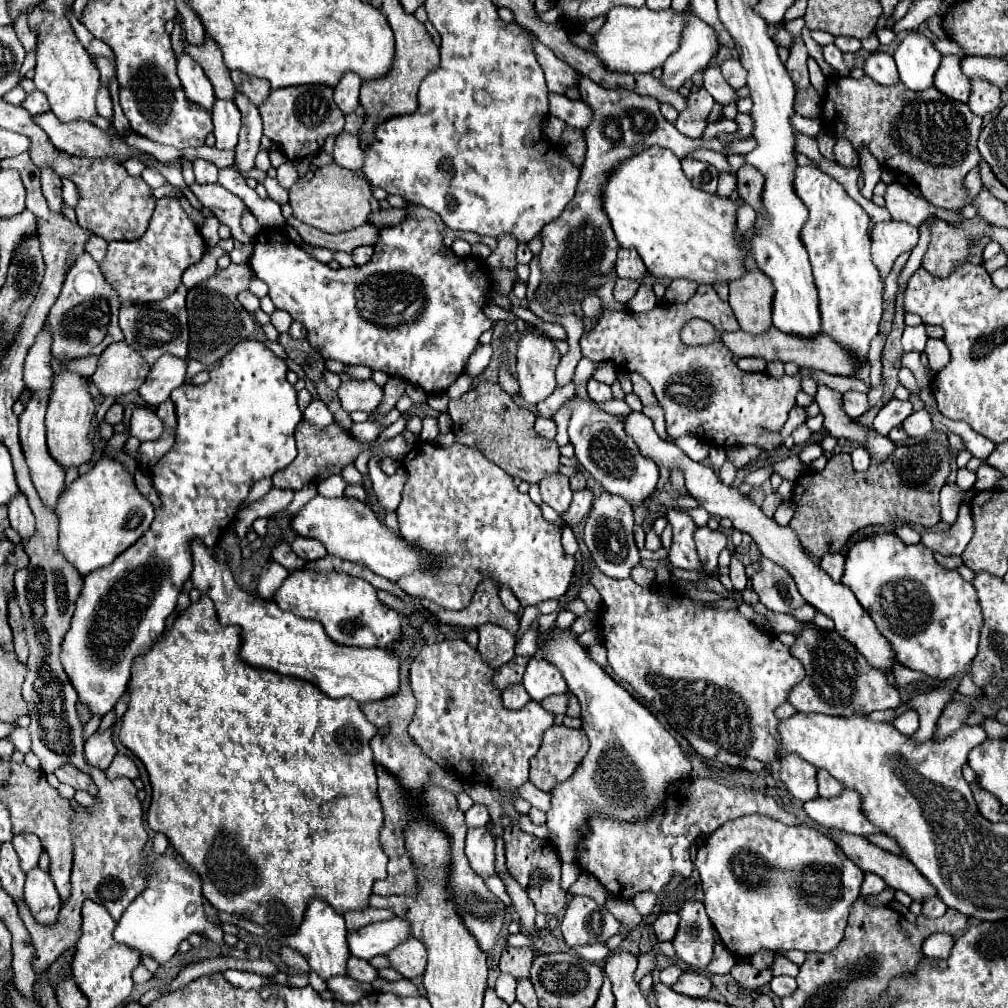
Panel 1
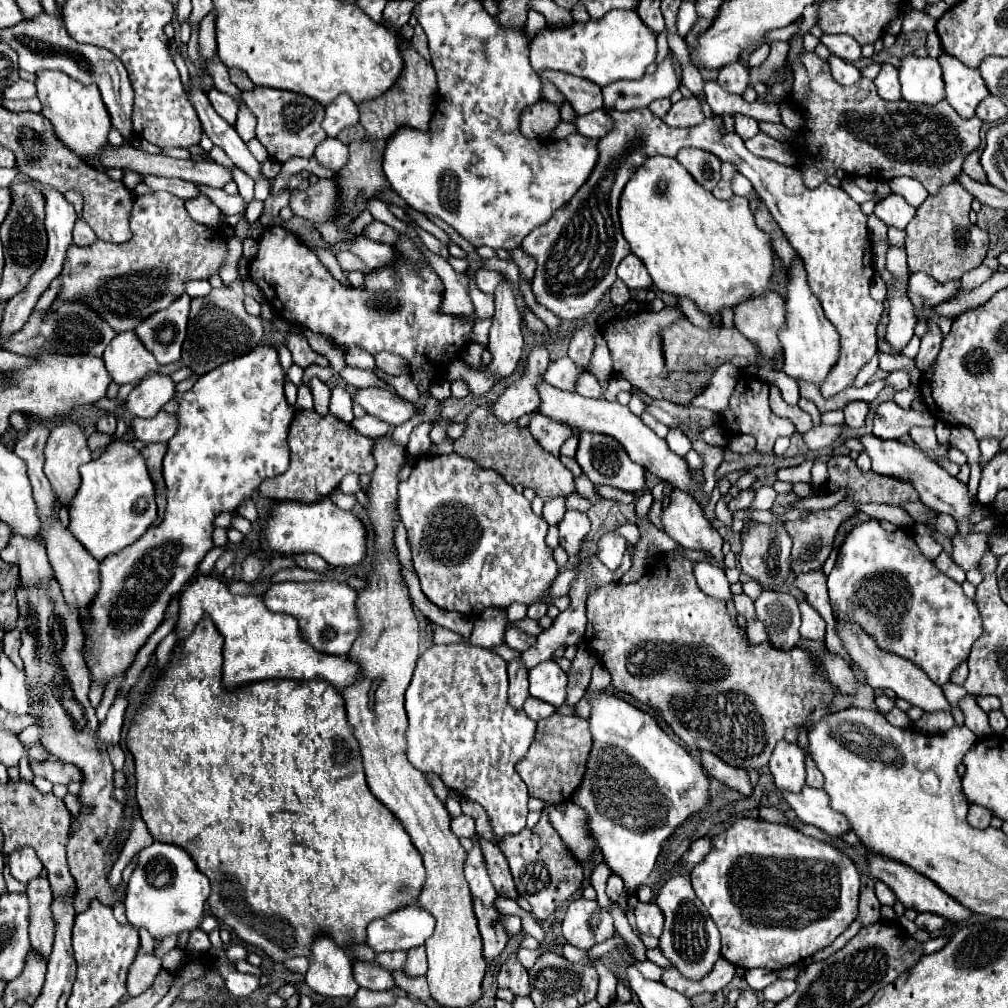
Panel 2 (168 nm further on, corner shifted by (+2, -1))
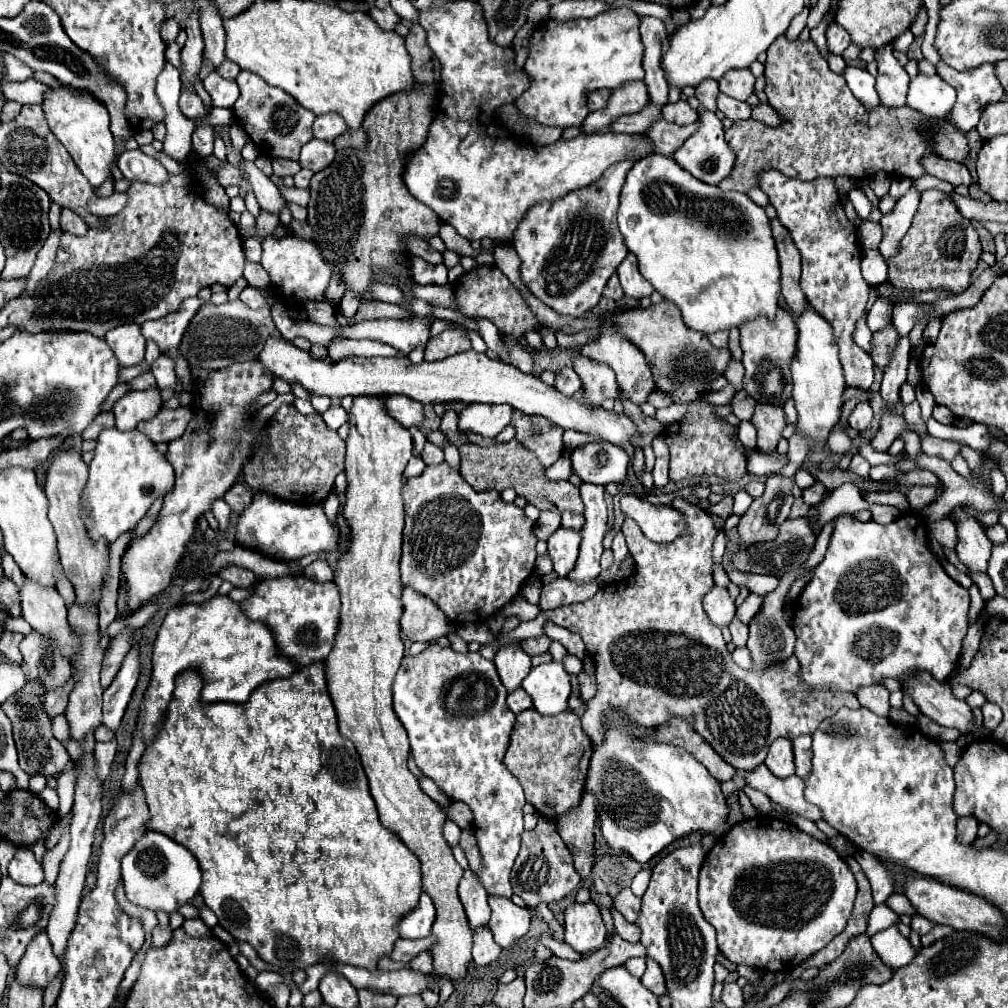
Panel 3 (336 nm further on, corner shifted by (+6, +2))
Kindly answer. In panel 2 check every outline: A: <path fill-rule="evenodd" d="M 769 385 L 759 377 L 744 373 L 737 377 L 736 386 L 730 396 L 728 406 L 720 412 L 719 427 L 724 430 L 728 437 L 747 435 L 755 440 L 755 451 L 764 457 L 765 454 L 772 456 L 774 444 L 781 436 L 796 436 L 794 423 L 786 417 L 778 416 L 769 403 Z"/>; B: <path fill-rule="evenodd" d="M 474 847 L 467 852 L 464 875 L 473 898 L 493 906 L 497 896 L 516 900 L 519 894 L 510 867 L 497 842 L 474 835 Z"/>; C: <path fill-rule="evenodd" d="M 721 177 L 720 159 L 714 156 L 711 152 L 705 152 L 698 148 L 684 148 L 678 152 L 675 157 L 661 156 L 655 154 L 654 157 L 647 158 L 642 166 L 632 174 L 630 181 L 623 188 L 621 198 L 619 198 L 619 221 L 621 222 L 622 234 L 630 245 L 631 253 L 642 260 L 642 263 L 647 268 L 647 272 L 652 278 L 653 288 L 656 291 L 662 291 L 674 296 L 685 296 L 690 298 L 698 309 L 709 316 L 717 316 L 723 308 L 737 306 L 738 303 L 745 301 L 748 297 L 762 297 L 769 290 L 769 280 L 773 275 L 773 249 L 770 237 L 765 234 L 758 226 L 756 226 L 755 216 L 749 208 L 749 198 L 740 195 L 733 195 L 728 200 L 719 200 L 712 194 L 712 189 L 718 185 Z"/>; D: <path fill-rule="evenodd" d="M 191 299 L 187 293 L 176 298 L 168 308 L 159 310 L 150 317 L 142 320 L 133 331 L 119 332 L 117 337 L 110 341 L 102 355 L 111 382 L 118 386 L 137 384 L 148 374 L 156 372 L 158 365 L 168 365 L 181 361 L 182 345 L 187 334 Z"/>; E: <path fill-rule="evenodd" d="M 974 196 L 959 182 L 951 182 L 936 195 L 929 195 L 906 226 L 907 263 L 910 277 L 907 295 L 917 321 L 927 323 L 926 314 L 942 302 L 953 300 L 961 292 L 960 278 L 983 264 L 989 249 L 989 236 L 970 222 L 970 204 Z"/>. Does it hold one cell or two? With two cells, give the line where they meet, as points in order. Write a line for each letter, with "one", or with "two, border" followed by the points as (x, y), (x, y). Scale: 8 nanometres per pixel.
A: one
B: two, border (479, 837), (478, 844), (481, 847), (489, 880), (497, 895)
C: two, border (675, 156), (675, 159), (689, 175), (699, 185), (710, 191)
D: two, border (133, 330), (134, 335), (158, 364)
E: two, border (911, 273), (913, 271), (925, 272), (941, 282), (959, 279)

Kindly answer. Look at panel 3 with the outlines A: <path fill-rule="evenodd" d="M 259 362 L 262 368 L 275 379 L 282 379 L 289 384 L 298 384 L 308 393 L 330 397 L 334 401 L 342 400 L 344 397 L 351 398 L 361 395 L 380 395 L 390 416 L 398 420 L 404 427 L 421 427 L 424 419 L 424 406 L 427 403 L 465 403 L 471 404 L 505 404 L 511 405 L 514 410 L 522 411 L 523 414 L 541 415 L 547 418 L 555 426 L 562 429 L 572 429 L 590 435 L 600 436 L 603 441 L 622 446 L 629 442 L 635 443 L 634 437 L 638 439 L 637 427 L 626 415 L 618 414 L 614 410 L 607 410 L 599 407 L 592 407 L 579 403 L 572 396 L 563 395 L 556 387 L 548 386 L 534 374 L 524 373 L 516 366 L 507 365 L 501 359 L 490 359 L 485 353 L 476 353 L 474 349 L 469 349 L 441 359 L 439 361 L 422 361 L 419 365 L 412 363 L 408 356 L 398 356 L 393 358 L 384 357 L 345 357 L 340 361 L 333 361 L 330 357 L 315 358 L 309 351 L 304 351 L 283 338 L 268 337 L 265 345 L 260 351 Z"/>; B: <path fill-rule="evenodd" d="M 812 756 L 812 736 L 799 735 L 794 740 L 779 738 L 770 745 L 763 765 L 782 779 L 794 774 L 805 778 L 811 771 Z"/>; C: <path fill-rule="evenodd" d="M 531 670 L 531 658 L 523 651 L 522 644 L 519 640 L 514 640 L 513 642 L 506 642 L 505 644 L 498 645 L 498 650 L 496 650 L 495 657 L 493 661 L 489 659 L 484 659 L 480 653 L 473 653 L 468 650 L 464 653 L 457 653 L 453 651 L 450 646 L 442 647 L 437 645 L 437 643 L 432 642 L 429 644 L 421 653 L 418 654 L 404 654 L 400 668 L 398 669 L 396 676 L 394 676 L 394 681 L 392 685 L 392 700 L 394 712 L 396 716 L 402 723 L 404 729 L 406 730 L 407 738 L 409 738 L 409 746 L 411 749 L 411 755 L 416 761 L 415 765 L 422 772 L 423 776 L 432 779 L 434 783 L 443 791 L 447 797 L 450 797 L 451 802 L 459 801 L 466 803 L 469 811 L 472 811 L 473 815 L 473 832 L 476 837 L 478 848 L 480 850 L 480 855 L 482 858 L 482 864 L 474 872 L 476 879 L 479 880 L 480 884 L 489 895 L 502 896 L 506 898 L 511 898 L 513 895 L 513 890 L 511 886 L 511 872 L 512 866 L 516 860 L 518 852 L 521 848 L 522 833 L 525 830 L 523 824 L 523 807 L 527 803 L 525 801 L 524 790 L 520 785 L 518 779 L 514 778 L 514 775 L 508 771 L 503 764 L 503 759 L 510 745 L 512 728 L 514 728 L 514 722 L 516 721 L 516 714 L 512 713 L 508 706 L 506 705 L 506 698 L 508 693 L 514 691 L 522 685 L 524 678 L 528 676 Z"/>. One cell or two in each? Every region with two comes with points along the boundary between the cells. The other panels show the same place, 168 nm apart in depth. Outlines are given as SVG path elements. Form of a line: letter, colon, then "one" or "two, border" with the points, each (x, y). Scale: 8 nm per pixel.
A: two, border (383, 396), (395, 393), (405, 394), (423, 404)
B: two, border (792, 740), (793, 757), (795, 773)
C: two, border (493, 661), (497, 675), (508, 692)

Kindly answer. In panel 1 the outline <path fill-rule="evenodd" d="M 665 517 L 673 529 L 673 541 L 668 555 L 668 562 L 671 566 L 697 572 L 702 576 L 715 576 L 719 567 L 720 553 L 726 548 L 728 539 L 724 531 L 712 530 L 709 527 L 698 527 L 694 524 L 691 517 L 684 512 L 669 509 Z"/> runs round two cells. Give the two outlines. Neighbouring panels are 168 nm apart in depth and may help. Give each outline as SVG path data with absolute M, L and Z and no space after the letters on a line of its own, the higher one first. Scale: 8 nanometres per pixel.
M670 508L667 512L665 517L672 526L674 534L672 547L667 557L669 564L680 569L697 572L702 576L708 576L696 552L693 539L696 524L684 512L678 512L673 508Z
M696 526L693 539L703 569L709 576L715 576L719 567L720 553L728 543L727 536L721 529L714 531L707 526Z

